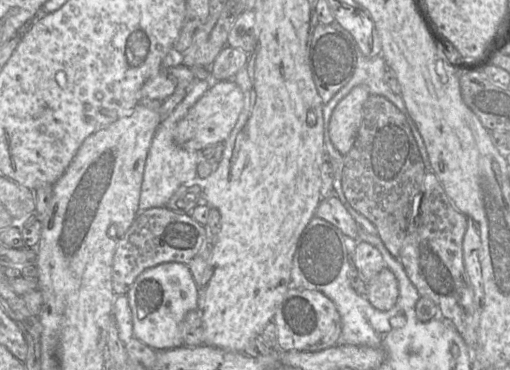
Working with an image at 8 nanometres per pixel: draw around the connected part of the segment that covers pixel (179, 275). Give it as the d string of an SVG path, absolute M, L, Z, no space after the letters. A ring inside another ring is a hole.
M167 262L144 270L126 293L134 338L156 351L183 346L180 324L188 312L197 310L198 290L188 265L184 263Z

